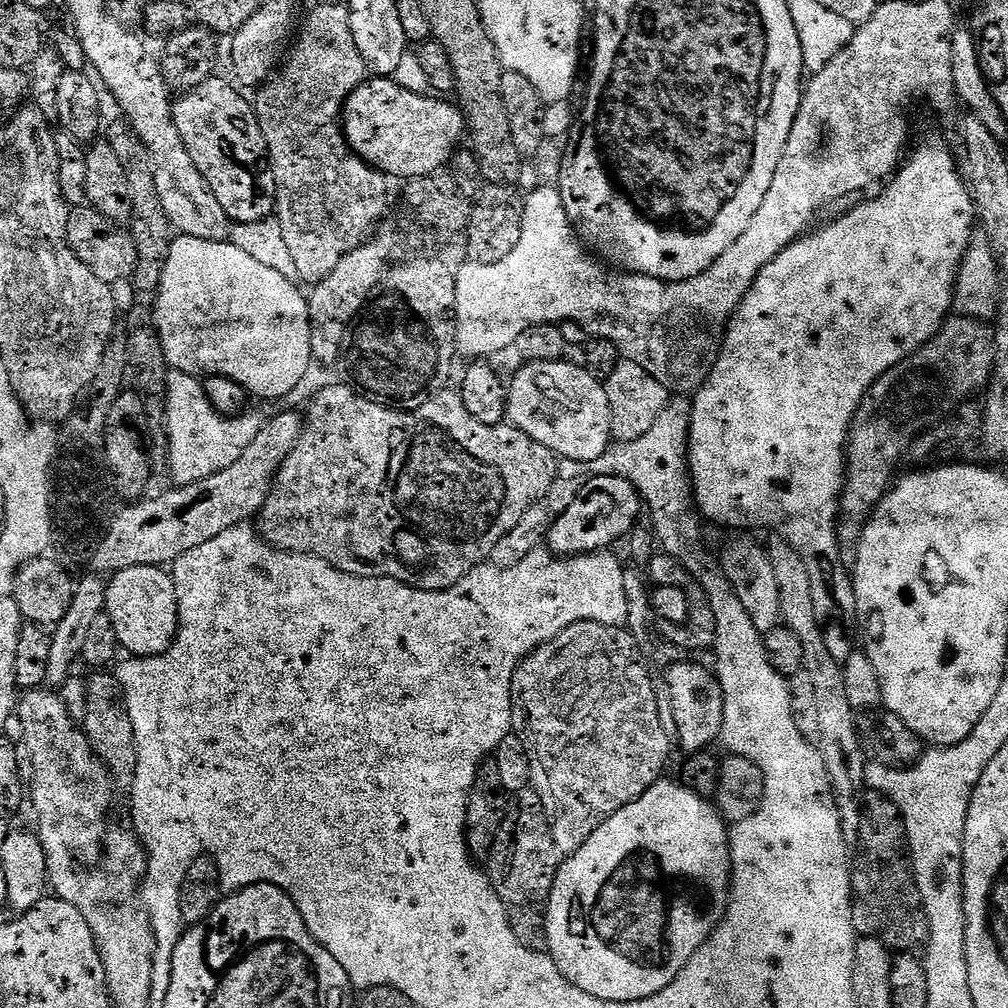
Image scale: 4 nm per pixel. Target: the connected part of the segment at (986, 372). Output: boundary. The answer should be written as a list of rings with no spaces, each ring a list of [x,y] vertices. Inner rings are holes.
[[[952,318],[941,327],[940,331],[919,348],[913,356],[901,362],[897,368],[891,368],[878,381],[860,404],[856,416],[852,420],[852,430],[848,433],[846,449],[846,479],[844,493],[840,496],[840,518],[838,531],[840,533],[840,556],[846,562],[856,559],[856,547],[860,535],[868,524],[868,517],[876,511],[878,505],[885,499],[889,491],[888,483],[892,480],[892,471],[896,463],[907,453],[913,440],[922,432],[951,417],[961,406],[973,399],[975,392],[983,393],[989,387],[992,370],[996,367],[996,350],[994,336],[988,332],[983,323],[967,318]]]

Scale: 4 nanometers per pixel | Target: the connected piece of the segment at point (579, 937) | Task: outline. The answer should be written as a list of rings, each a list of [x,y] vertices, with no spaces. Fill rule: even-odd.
[[[668,779],[657,780],[656,784],[650,786],[650,790],[646,790],[646,794],[639,796],[633,804],[627,804],[625,808],[618,810],[613,816],[607,817],[604,823],[596,829],[596,833],[584,843],[583,851],[573,852],[571,863],[561,863],[552,892],[548,895],[544,928],[550,934],[550,946],[555,951],[555,964],[558,966],[558,970],[574,986],[578,986],[578,990],[599,1000],[618,1002],[622,1006],[631,1006],[639,1000],[657,996],[659,992],[670,987],[680,977],[684,967],[690,964],[696,953],[700,951],[702,941],[711,936],[714,931],[711,923],[708,925],[700,921],[700,908],[708,910],[714,918],[721,918],[727,914],[730,903],[730,889],[734,873],[732,871],[729,825],[705,797],[699,796],[697,792],[693,792],[683,783],[677,782],[675,784],[674,781]],[[636,856],[652,856],[652,868],[639,868],[636,865]],[[691,872],[692,892],[681,891],[680,904],[676,904],[676,908],[672,908],[672,912],[668,912],[668,888],[670,887],[668,876],[688,876]],[[628,884],[632,884],[632,896],[628,896],[628,900],[624,900],[624,904],[628,904],[628,908],[624,908],[624,912],[612,912],[612,896],[616,896],[616,888],[628,888]],[[644,896],[648,896],[648,908],[652,908],[652,916],[648,916],[648,908],[644,908]]]

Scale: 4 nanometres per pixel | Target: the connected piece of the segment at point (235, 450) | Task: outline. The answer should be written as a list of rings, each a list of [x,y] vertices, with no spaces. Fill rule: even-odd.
[[[169,371],[166,378],[172,384],[172,460],[176,460],[176,476],[180,476],[180,486],[185,484],[198,484],[201,480],[210,478],[222,470],[226,470],[248,449],[250,442],[258,438],[263,430],[265,421],[256,416],[241,414],[234,417],[219,416],[210,406],[210,402],[204,393],[204,385],[195,376],[189,376],[186,372]]]

